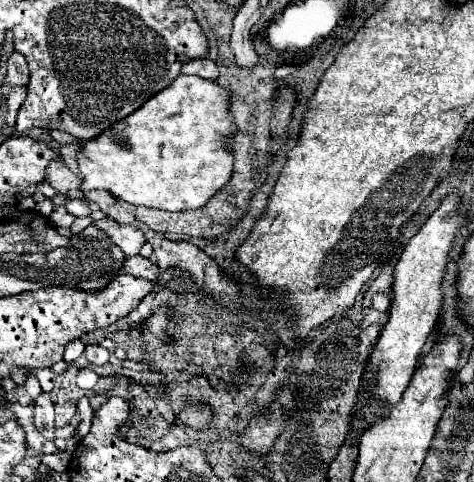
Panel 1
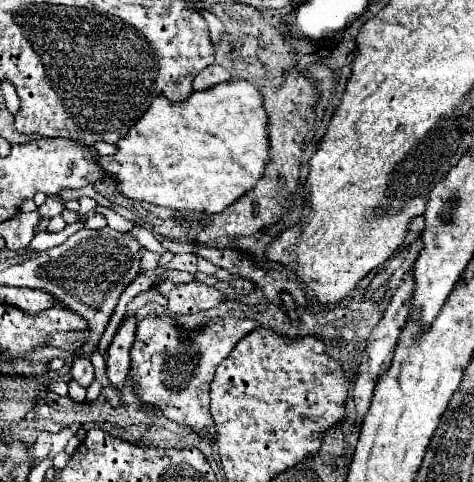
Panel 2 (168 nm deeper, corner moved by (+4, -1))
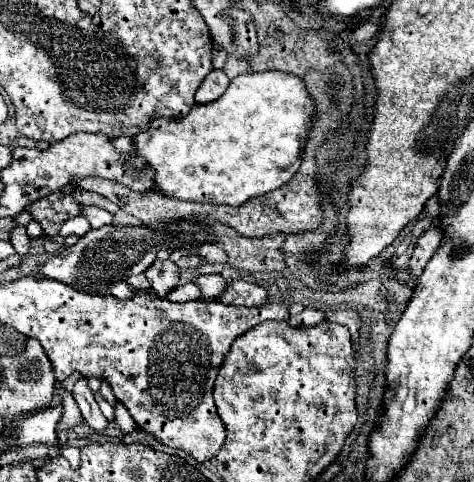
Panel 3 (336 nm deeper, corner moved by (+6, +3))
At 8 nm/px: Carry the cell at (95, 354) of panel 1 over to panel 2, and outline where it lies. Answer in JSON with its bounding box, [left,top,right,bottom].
[71,356,95,386]

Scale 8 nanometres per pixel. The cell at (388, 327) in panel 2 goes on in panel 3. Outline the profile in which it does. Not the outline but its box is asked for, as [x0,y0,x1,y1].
[409,222,441,280]

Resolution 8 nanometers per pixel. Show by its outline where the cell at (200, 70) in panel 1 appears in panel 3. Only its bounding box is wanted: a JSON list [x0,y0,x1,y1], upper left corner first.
[195,70,229,104]

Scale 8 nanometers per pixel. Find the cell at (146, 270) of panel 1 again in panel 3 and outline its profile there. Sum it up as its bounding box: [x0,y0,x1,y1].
[195,274,227,298]

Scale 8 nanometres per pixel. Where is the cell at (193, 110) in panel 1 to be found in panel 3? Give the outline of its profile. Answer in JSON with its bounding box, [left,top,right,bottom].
[135,72,315,206]

